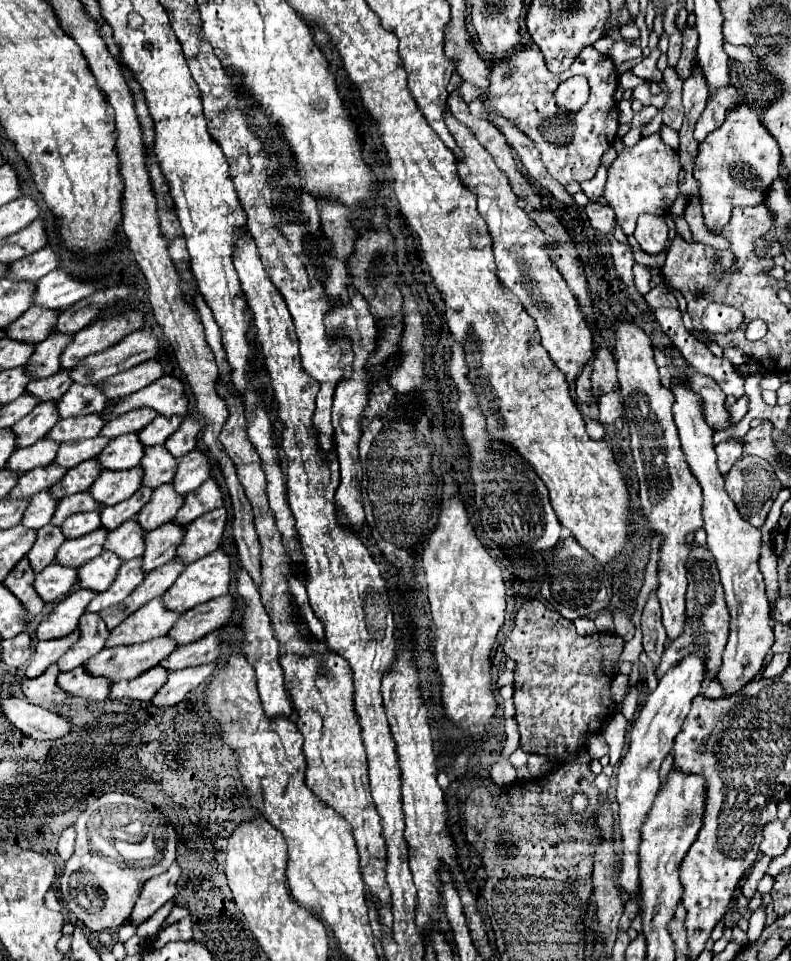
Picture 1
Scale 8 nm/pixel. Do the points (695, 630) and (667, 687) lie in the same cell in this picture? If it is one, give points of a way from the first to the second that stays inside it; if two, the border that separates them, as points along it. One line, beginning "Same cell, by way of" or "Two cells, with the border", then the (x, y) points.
Two cells, with the border (659, 679), (668, 670), (677, 666), (684, 656), (697, 654), (703, 655), (707, 660), (707, 681)

